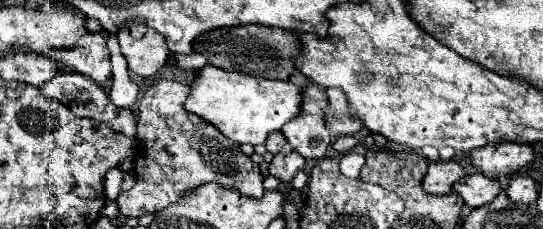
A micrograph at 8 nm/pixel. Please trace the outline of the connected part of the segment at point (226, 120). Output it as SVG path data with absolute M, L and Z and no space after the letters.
M206 65L200 69L198 81L192 83L192 95L186 101L186 111L208 119L208 123L218 127L228 139L240 145L264 145L272 131L280 131L284 123L300 115L302 103L302 89L294 83L250 77L244 73L228 73L214 65Z

